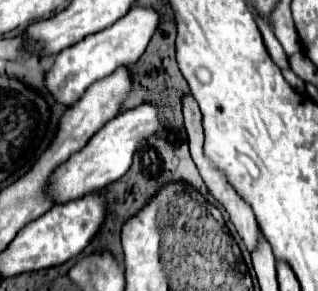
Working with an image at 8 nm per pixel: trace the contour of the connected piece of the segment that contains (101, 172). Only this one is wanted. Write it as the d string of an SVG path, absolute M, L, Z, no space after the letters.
M142 103L134 109L128 109L114 117L114 121L108 121L106 127L102 127L82 151L74 153L58 173L54 173L54 193L58 193L58 203L66 203L70 199L78 199L86 193L94 193L98 189L104 189L114 179L120 179L132 165L132 157L140 149L142 143L150 141L158 135L158 131L164 127L164 115L156 103Z

